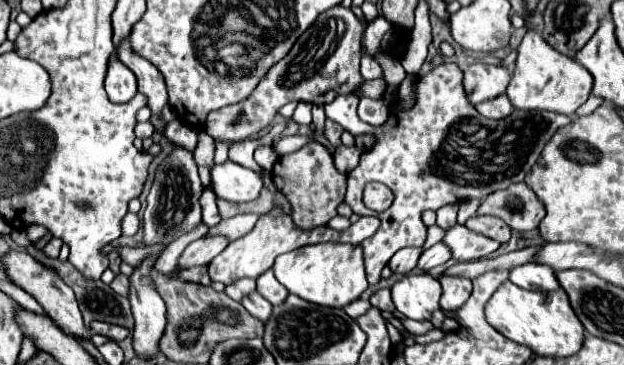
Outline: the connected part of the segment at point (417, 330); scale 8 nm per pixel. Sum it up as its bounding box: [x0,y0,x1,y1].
[400,317,432,335]

